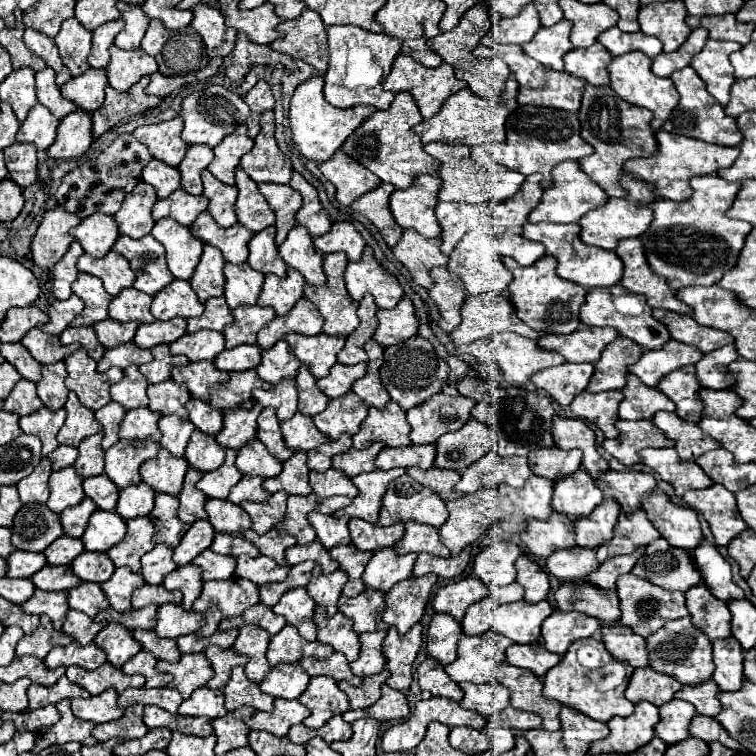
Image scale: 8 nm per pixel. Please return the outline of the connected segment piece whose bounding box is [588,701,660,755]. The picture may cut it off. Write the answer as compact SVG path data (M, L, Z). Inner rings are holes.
M642 701L636 703L636 709L630 717L614 717L608 721L610 735L602 741L594 741L590 745L590 755L602 755L602 753L622 753L630 755L630 751L636 751L650 743L654 737L654 725L658 723L658 707Z

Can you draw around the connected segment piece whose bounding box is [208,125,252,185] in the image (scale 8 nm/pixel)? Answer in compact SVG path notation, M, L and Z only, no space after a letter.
M236 127L214 147L214 159L208 165L208 171L226 185L234 185L234 169L240 163L240 157L252 149L252 139L246 133L246 127Z

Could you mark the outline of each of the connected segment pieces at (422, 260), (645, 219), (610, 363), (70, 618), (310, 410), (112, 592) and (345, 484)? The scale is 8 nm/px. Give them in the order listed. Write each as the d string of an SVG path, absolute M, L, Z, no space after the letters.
M406 229L392 251L422 287L432 287L434 279L430 279L430 271L448 263L448 257L440 251L440 239L426 239L414 229Z
M624 175L620 181L622 181L622 187L628 189L628 195L624 199L610 199L610 203L596 207L594 211L590 211L582 217L580 237L584 243L604 247L604 249L614 249L618 245L618 241L628 239L628 237L640 237L646 231L646 227L650 227L652 211L650 211L648 203L652 203L656 199L654 187L650 187L650 183L642 183L642 179L634 179L630 175Z
M616 339L610 343L604 351L602 357L594 363L594 375L588 383L590 393L600 393L600 391L612 391L612 389L622 389L626 385L626 375L628 367L640 359L644 353L642 347L638 347L630 339Z
M74 609L68 611L62 626L62 631L72 639L76 639L80 645L90 645L100 629L102 629L102 623L96 623L82 611L74 611Z
M302 365L296 373L296 389L298 389L298 411L302 415L314 417L326 409L330 399L318 389L316 377L310 375L310 369L306 365Z
M118 567L112 575L112 579L102 583L102 589L110 601L110 607L116 611L128 611L130 609L130 597L136 587L144 583L140 573L130 571L128 567Z
M330 467L326 473L310 471L308 483L312 491L320 497L332 497L332 495L346 495L346 497L356 497L358 489L354 487L352 479L348 475L342 475L342 471Z

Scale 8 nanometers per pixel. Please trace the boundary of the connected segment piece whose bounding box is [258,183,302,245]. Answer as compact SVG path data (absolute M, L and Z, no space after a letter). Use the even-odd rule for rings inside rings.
M262 183L258 185L258 189L276 213L276 243L280 245L284 243L288 231L296 225L296 213L302 207L302 197L290 185Z

